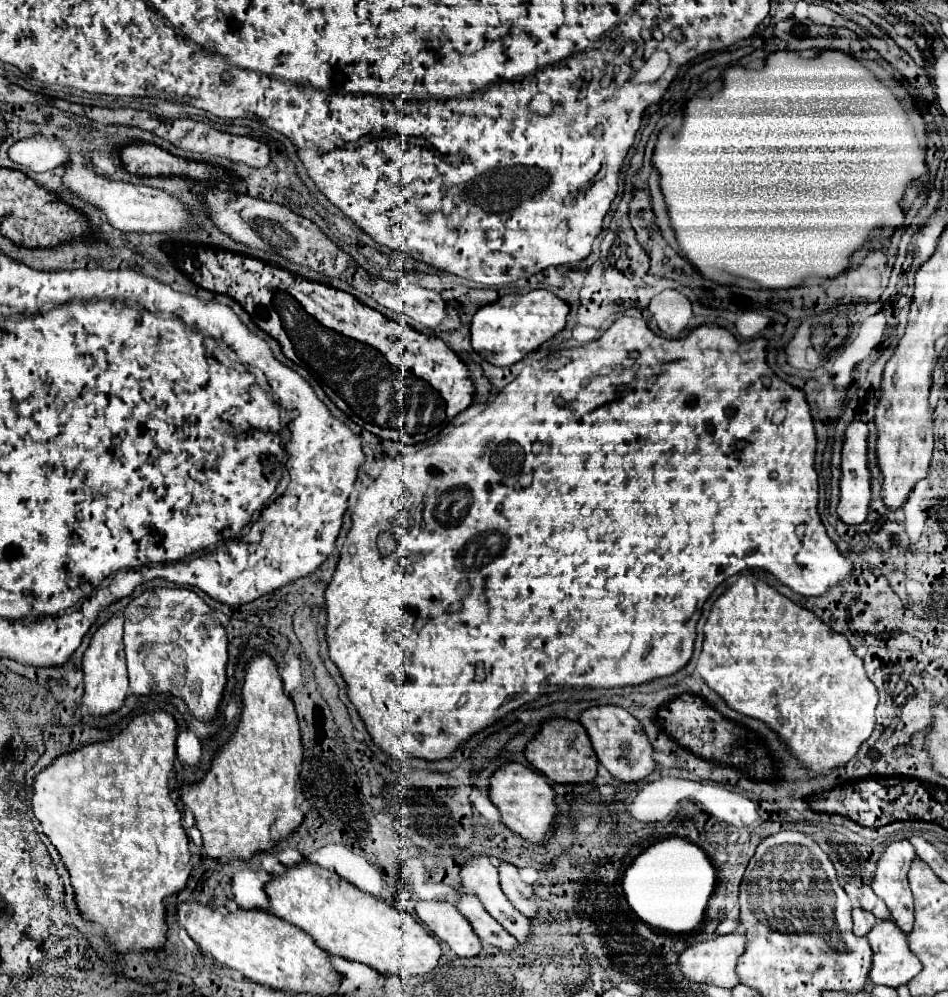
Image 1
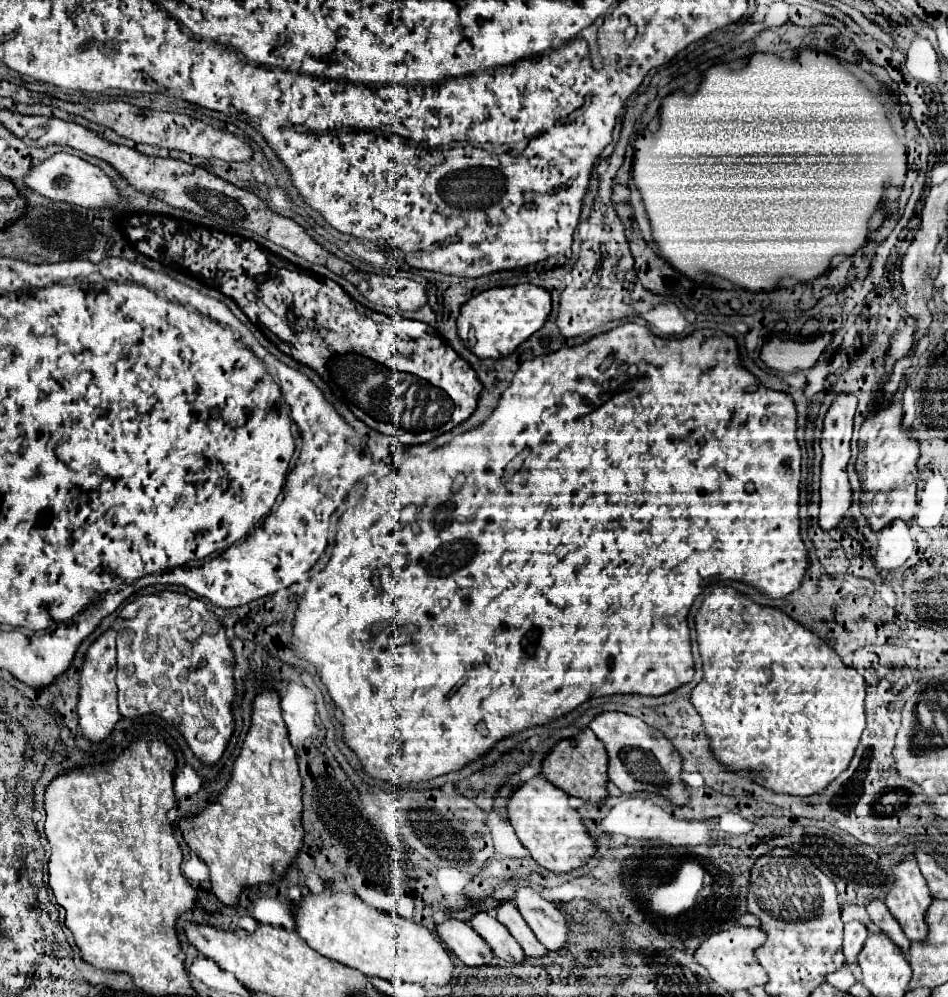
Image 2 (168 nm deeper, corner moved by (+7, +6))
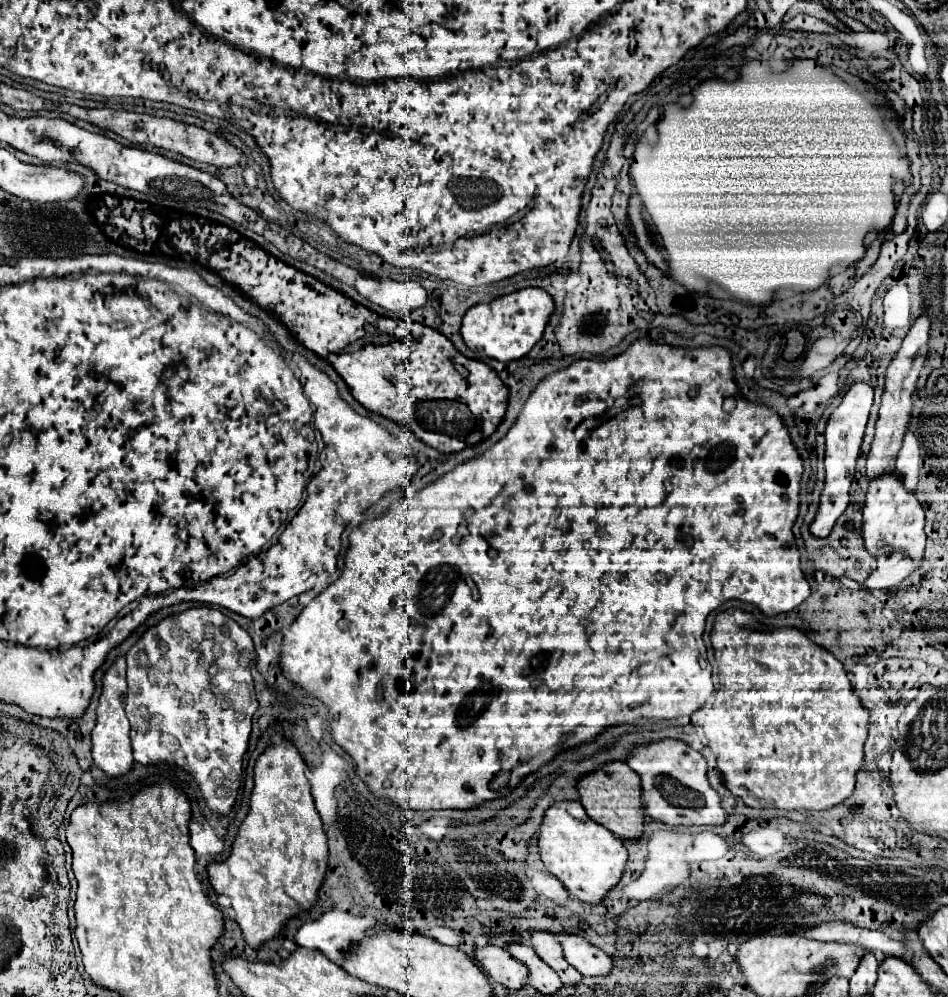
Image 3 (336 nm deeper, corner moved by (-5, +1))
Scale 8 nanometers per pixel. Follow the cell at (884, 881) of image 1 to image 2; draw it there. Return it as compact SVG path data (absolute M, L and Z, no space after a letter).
M906 855L906 859L894 867L894 877L896 883L884 903L898 919L904 935L910 941L926 941L926 911L932 903L932 895L928 891L926 879L918 869L916 857Z

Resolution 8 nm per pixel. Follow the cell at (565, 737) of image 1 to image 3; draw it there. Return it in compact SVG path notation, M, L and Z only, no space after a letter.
M612 760L604 764L604 770L594 770L578 778L576 790L580 794L580 802L586 810L586 814L596 820L598 824L606 826L620 838L638 838L642 834L644 824L644 812L640 804L640 776L628 768L626 762Z

